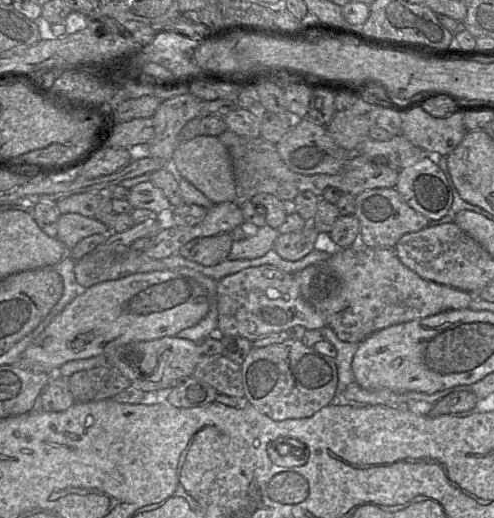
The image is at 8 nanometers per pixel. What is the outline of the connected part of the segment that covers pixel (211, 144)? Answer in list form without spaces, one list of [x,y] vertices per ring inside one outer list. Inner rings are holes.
[[[199,135],[180,142],[170,160],[170,167],[175,173],[202,192],[213,204],[234,202],[235,179],[231,158],[227,148],[216,136]]]

